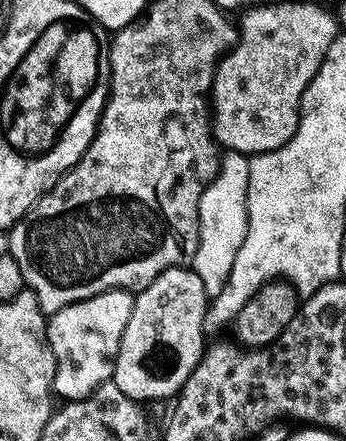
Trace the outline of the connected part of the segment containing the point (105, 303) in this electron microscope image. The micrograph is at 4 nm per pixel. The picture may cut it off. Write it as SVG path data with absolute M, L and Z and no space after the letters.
M107 290L54 312L46 322L48 343L54 352L56 371L52 388L60 400L91 398L112 376L122 332L130 320L133 295L126 290Z

